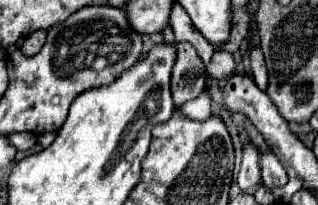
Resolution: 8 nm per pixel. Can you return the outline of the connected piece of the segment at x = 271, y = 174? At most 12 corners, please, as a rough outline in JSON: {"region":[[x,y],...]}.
{"region":[[271,151],[263,153],[263,183],[285,187],[287,173]]}

